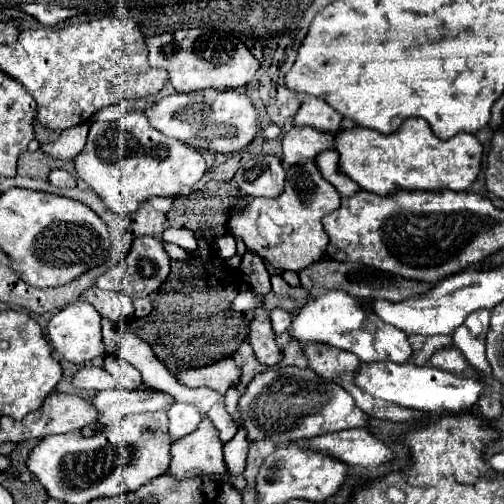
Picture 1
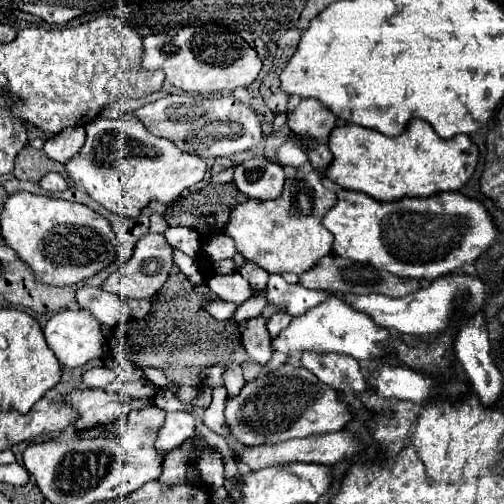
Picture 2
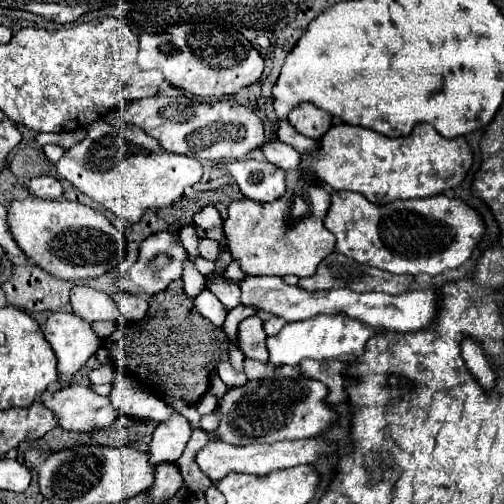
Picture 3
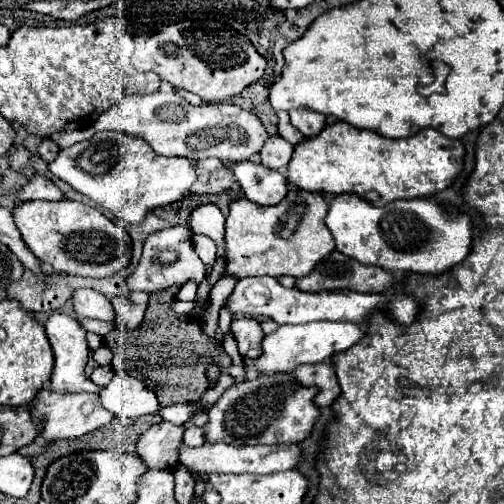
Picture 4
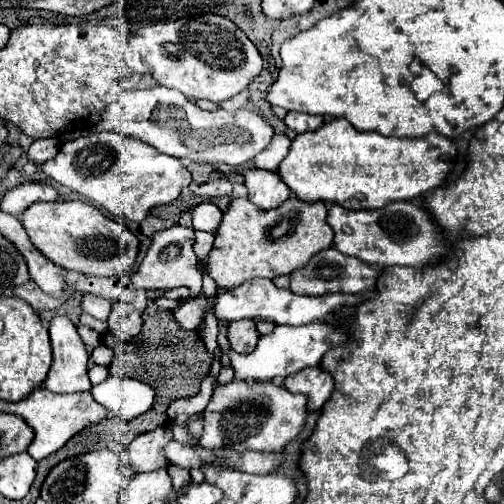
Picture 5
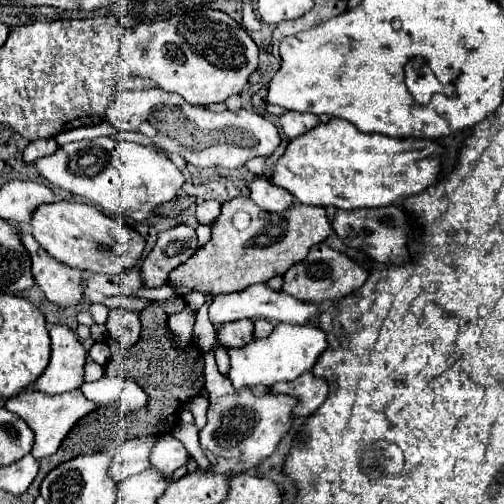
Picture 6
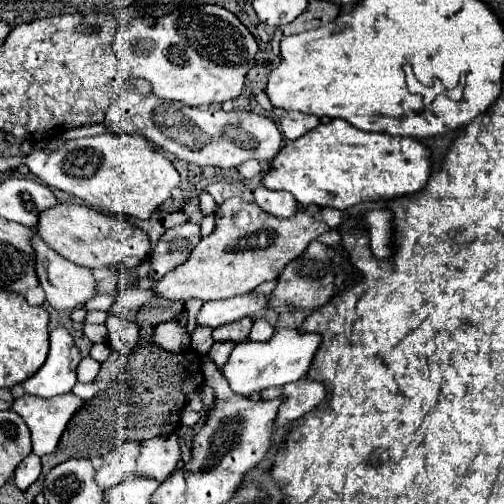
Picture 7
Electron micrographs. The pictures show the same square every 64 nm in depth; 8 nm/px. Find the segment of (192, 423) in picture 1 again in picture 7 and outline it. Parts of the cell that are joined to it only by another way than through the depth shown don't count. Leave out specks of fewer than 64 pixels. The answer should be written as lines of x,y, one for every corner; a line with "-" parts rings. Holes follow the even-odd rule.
122,442
116,450
112,450
100,464
96,482
102,488
112,488
120,484
126,476
134,472
136,460
140,454
140,444
138,442

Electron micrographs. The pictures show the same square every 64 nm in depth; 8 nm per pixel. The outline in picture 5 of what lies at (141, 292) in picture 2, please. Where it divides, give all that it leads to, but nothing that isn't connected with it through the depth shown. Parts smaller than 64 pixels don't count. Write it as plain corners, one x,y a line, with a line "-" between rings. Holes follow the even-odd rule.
176,224
172,228
156,232
156,236
152,236
152,242
148,246
142,264
132,274
132,284
142,290
172,290
178,286
188,286
192,290
191,297
195,298
202,290
202,272
198,266
198,258
192,250
192,244
194,244
192,228
184,228

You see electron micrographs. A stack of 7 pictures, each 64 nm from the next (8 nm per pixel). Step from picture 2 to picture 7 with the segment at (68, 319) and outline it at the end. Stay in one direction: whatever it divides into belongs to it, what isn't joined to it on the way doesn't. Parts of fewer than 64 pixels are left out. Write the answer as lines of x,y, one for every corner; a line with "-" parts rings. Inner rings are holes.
64,328
50,330
50,354
36,372
36,376
28,378
22,386
28,394
52,398
66,394
74,388
76,380
76,368
82,360
82,354
78,346
74,344
74,338

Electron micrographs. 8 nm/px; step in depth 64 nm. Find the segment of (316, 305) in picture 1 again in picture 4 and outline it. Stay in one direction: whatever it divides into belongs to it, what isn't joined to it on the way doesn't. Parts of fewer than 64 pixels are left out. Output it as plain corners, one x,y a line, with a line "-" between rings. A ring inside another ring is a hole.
316,320
300,326
280,326
276,332
264,336
262,340
262,358
248,360
244,358
244,364
256,364
256,368
262,374
276,374
276,372
292,372
300,364
314,364
330,360
336,352
346,352
350,346
358,344
366,336
364,328
354,322
330,322
330,320

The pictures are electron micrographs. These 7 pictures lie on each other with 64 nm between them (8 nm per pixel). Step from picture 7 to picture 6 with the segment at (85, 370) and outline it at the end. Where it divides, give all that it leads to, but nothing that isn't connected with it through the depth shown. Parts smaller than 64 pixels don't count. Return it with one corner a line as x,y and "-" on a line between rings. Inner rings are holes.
88,362
84,376
86,376
86,382
96,382
96,380
100,380
104,376
104,368
100,364
96,364
96,362

